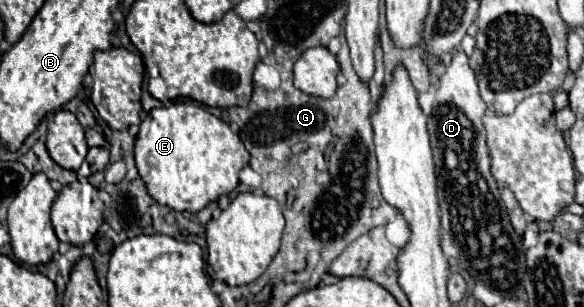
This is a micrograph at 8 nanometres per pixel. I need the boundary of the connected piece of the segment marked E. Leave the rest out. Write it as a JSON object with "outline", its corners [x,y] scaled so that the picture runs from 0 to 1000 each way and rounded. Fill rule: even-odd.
{"outline":[[[301,332],[291,352],[277,345],[253,365],[233,443],[229,515],[233,515],[233,547],[240,560],[240,580],[253,612],[253,632],[271,664],[291,671],[295,684],[308,684],[308,691],[315,684],[339,691],[356,658],[370,651],[380,632],[394,632],[408,606],[408,560],[425,534],[428,502],[421,495],[408,436],[401,436],[387,397],[363,378],[336,332]]]}

